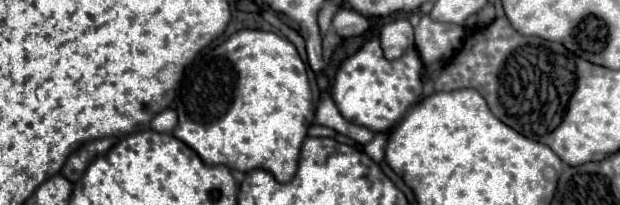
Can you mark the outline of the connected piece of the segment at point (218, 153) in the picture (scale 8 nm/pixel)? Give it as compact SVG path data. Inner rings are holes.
M239 30L213 50L197 56L195 64L185 72L173 110L179 116L173 136L193 148L205 164L223 164L239 172L261 168L271 172L277 182L289 182L293 178L301 144L315 118L307 70L295 46L283 36L263 30Z

